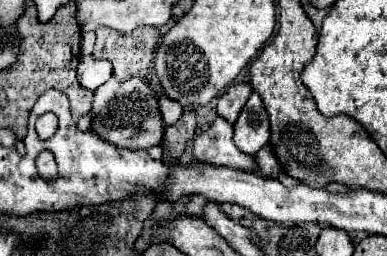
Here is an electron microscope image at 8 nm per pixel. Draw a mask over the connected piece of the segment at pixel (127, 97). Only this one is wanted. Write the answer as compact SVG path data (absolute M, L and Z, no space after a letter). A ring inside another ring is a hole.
M111 75L107 83L93 91L93 107L91 107L91 133L99 139L115 145L117 149L141 151L153 145L163 147L165 123L159 111L159 91L151 87L151 81L145 81L141 75L133 75L125 81Z

